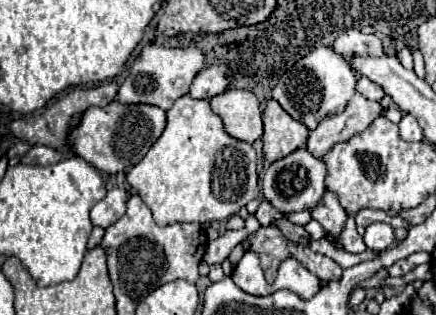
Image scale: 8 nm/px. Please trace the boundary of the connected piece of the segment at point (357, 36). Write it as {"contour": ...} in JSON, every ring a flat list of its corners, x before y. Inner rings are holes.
{"contour":[[349,29,341,37,337,37,333,43,333,51,343,55,345,59,353,55,373,55,373,57,385,55,383,43,377,35,365,35,357,29]]}

